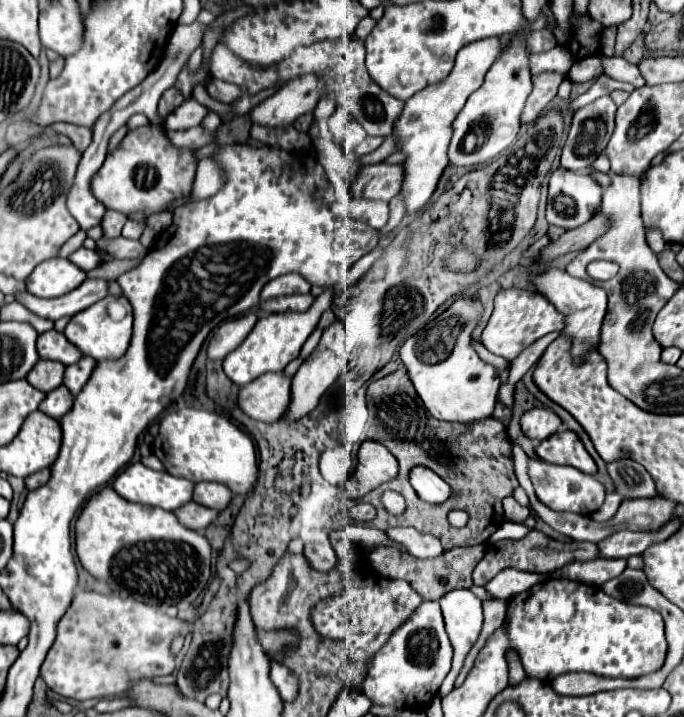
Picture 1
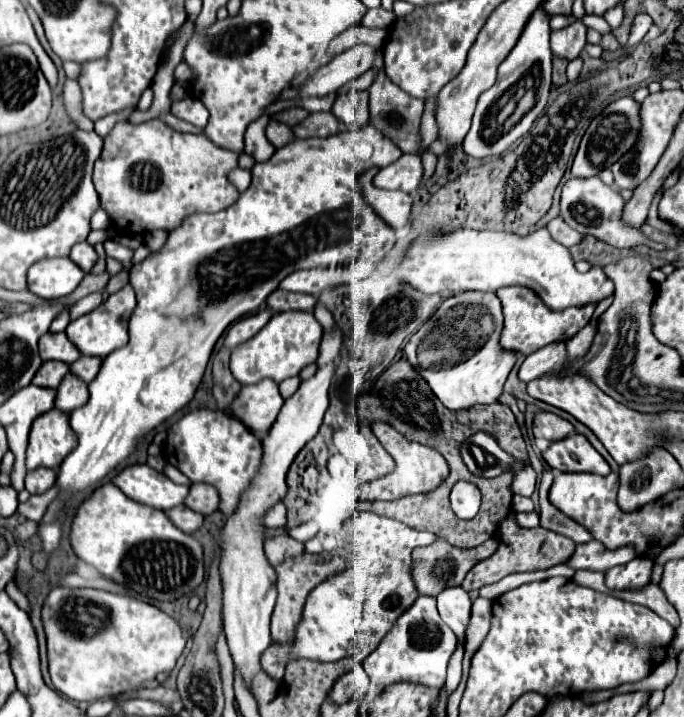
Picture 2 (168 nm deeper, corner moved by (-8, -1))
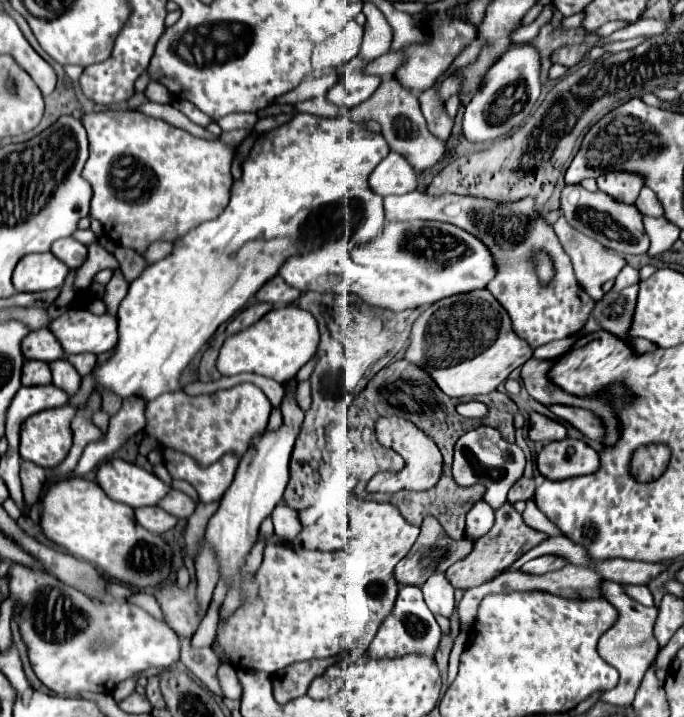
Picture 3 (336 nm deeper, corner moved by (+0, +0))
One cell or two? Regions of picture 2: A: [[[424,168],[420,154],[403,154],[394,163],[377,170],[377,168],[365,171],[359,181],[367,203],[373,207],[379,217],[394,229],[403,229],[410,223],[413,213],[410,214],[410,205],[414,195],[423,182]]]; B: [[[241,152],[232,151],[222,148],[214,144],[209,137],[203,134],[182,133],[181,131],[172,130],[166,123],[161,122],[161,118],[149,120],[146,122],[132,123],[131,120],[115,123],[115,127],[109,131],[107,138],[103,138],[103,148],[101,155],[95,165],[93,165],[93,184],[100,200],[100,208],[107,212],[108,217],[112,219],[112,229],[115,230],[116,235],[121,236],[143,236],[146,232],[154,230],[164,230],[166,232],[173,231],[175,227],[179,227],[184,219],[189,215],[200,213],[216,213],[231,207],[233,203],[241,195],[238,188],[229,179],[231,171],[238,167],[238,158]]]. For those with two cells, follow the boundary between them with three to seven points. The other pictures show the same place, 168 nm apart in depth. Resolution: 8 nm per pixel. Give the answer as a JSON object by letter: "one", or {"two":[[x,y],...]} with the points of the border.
{"A":{"two":[[377,170],[372,178],[374,185],[383,189],[403,190],[413,195]]},"B":"one"}

